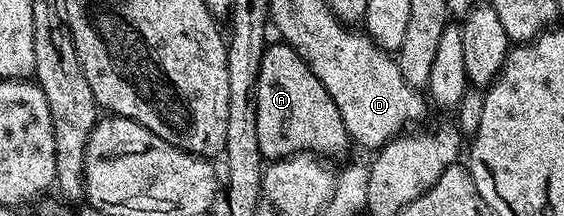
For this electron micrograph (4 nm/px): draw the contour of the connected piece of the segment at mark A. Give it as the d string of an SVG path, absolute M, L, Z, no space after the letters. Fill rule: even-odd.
M267 44L258 71L258 85L254 88L256 139L263 158L281 159L307 151L327 155L351 148L344 119L340 119L340 111L336 111L336 103L332 103L332 95L324 91L324 83L312 75L308 63L300 59L291 45L277 44Z

